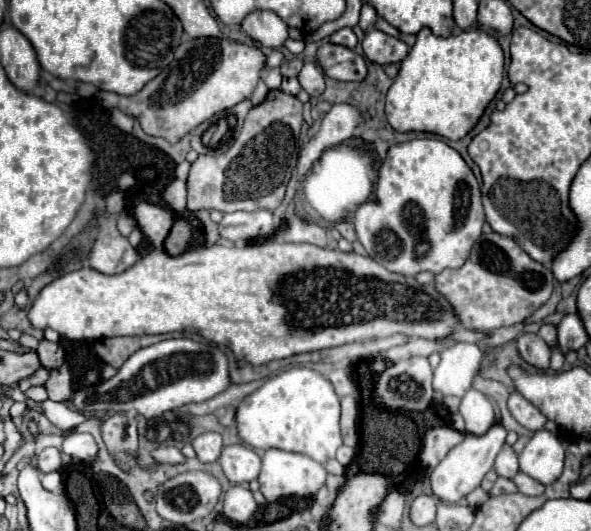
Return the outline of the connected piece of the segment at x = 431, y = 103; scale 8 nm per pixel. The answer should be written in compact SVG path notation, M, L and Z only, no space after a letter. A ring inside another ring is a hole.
M479 26L449 38L433 36L429 28L423 28L387 92L387 120L397 132L431 132L447 140L461 140L499 92L503 70L505 56L499 42Z

